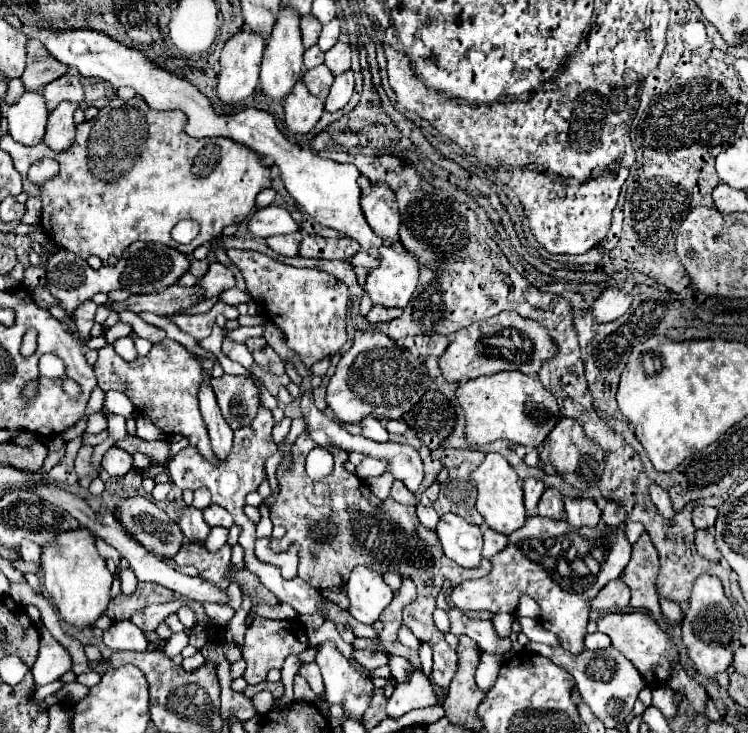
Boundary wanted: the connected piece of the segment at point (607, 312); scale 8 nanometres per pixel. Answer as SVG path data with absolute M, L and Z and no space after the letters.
M620 286L606 288L600 298L594 302L592 314L596 322L612 322L620 318L632 304L632 296L626 294Z

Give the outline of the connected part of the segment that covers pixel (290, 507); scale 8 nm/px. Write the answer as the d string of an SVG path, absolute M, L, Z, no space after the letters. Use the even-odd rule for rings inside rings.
M304 432L298 436L298 440L292 444L292 466L290 468L278 468L276 480L280 484L280 494L276 502L270 506L270 520L272 524L280 524L286 528L286 534L282 538L271 538L270 547L275 552L287 551L292 544L298 546L298 558L302 566L302 578L310 582L316 590L326 590L330 586L344 586L348 582L348 576L354 566L366 564L372 570L380 572L398 572L404 576L410 576L418 588L418 598L414 600L414 610L404 614L404 622L410 626L414 636L418 640L432 642L434 650L434 672L432 680L440 688L448 688L456 666L458 656L456 650L444 640L444 634L434 626L432 612L436 608L436 596L442 588L444 580L450 582L462 582L464 578L482 578L490 572L490 560L484 560L478 568L466 570L462 566L456 566L452 560L448 560L442 552L440 540L434 532L426 530L414 512L414 506L398 504L396 500L378 500L374 494L370 496L370 490L364 488L360 478L346 472L344 462L348 460L346 452L340 452L340 448L328 446L330 454L334 456L334 470L330 476L322 480L310 480L304 462L308 452L316 448L316 442ZM372 520L372 528L362 526L364 522ZM322 534L338 534L336 538L322 542Z

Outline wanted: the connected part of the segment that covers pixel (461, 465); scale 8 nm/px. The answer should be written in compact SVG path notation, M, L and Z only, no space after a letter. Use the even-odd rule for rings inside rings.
M444 448L442 450L442 466L448 470L448 480L440 484L438 500L434 502L434 510L444 516L446 512L454 512L468 522L482 526L484 518L476 510L476 486L472 480L472 470L484 460L484 452L478 450L456 450Z

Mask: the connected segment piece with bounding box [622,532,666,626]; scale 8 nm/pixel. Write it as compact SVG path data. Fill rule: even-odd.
M644 532L638 538L638 542L632 544L632 560L628 562L628 566L622 572L622 582L628 584L632 590L630 606L634 610L644 608L644 610L652 612L652 618L656 622L660 622L660 626L662 626L666 620L660 610L658 592L656 592L656 576L660 570L658 560L660 560L658 552L656 552L648 532Z

